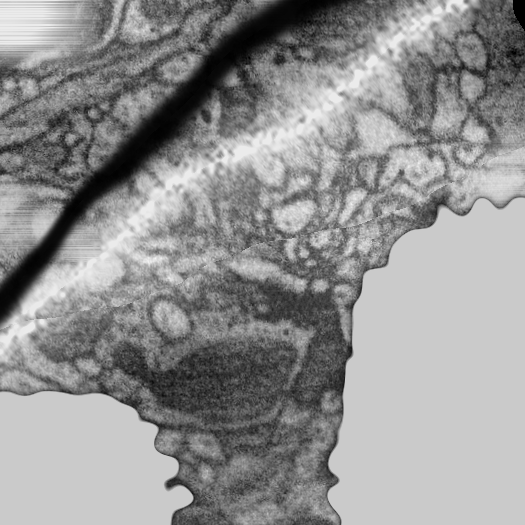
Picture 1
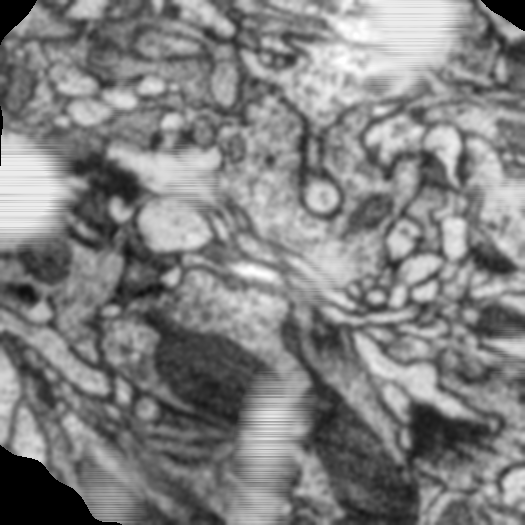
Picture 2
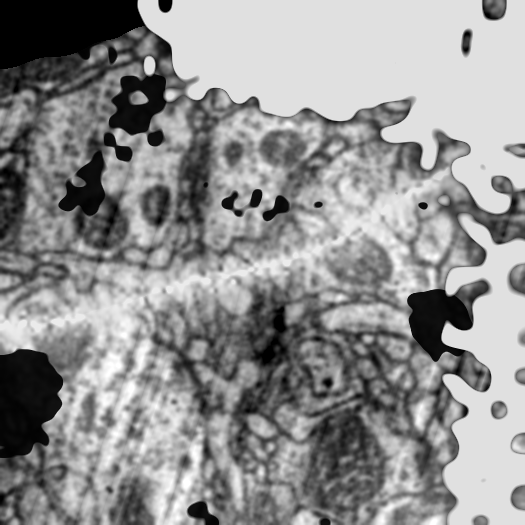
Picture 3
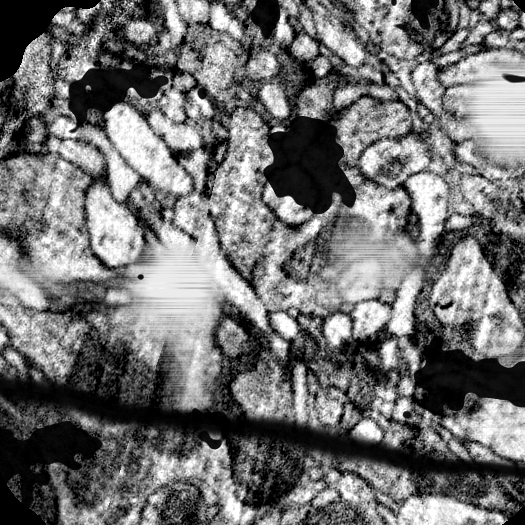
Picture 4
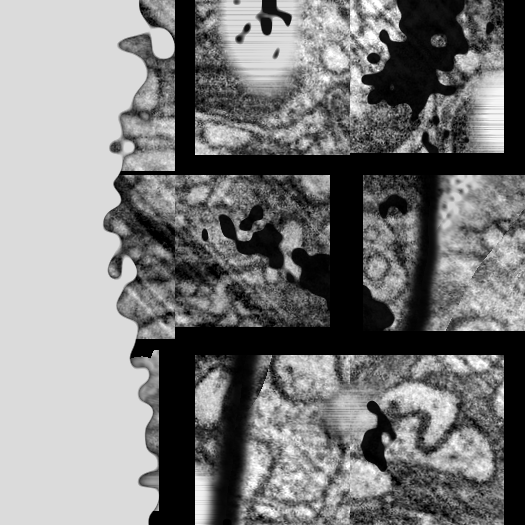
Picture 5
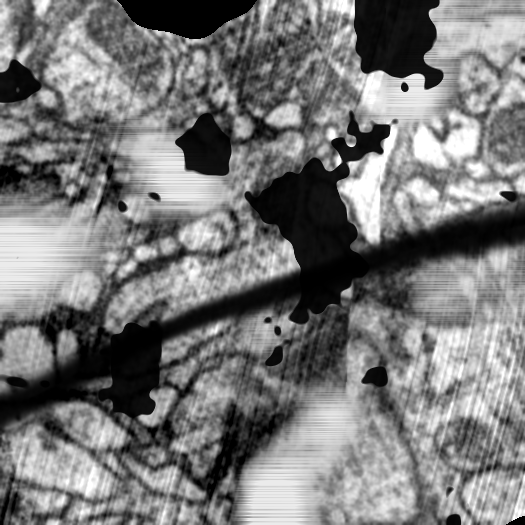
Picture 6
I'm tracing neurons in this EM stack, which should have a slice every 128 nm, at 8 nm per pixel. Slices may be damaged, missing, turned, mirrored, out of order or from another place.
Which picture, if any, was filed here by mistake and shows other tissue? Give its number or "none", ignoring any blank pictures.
3

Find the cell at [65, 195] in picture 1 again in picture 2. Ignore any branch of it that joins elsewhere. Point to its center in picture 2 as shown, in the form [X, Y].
[85, 114]

